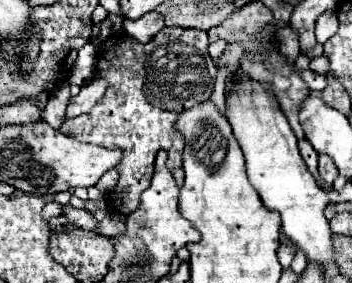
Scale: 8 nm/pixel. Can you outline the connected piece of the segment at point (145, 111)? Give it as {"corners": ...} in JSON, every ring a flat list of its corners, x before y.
{"corners":[[163,28,149,44,131,42,127,36,113,38,107,48,97,54,95,78,105,78,109,88,87,114,65,120,61,132,73,132,79,142,99,144,103,148,119,148,123,158,117,166,119,182,107,196,107,208,115,214,129,216,139,208,143,190,149,188,153,162,159,150,167,152,167,168,181,168,183,136,173,130,177,116,209,100,217,66,207,54,207,32]]}

